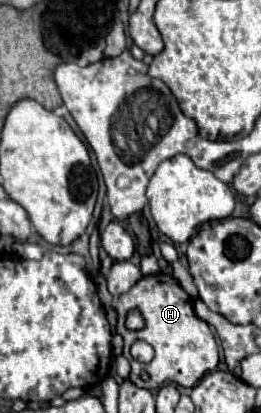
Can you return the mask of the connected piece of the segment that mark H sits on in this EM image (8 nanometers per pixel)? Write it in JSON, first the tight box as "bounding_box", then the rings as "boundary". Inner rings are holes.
{"bounding_box":[116,273,218,391],"boundary":[[[156,273],[142,277],[126,295],[120,295],[116,303],[118,311],[118,333],[124,337],[124,357],[132,365],[130,381],[138,387],[146,387],[150,391],[160,389],[166,383],[174,383],[180,387],[194,387],[208,371],[214,371],[218,365],[218,345],[214,335],[204,323],[196,317],[192,299],[186,295],[186,291],[178,285],[178,281],[172,275]],[[130,311],[140,311],[146,325],[144,329],[132,331],[126,327],[126,317]],[[136,339],[144,339],[154,347],[154,359],[150,363],[138,363],[130,355],[130,345]],[[140,373],[148,373],[150,379],[142,381]]]}

